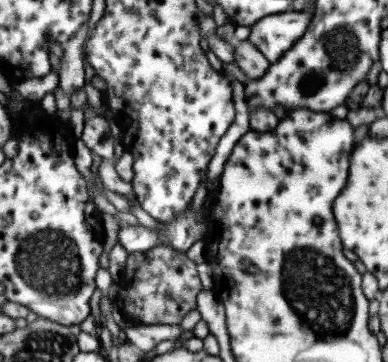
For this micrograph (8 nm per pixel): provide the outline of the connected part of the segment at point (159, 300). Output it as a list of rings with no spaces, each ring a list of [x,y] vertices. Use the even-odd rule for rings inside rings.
[[[165,245],[127,253],[121,287],[116,292],[115,303],[135,325],[179,325],[181,318],[189,310],[196,308],[195,295],[200,289],[200,283],[195,266],[185,253]]]

